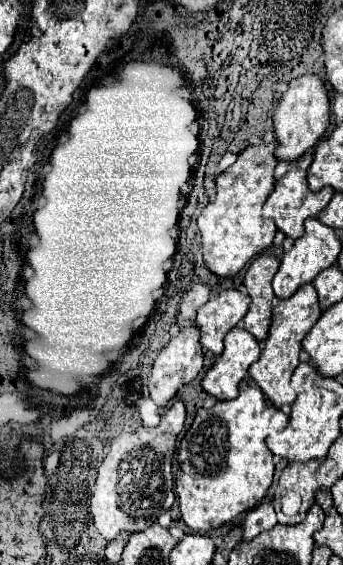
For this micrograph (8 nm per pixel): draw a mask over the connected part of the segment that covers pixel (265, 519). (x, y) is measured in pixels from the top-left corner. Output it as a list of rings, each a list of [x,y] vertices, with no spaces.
[[[259,503],[255,509],[251,509],[245,515],[243,521],[243,541],[251,541],[261,531],[267,531],[277,525],[277,517],[271,503]]]

